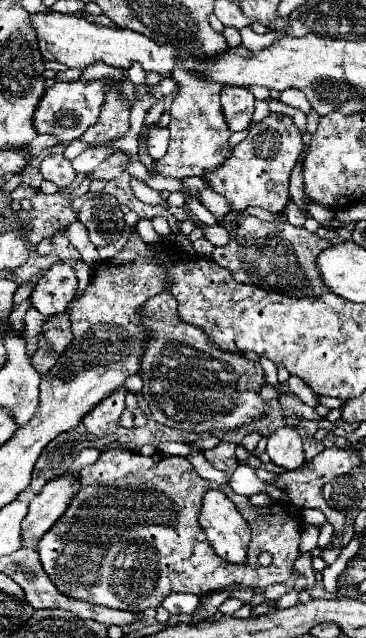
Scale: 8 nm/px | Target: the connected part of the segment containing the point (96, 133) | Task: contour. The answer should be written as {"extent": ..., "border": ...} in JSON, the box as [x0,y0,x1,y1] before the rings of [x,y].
{"extent":[81,89,131,145],"border":[[[107,89],[99,121],[81,135],[81,141],[91,145],[93,141],[123,137],[129,131],[129,109],[131,105],[125,103],[119,89]]]}

